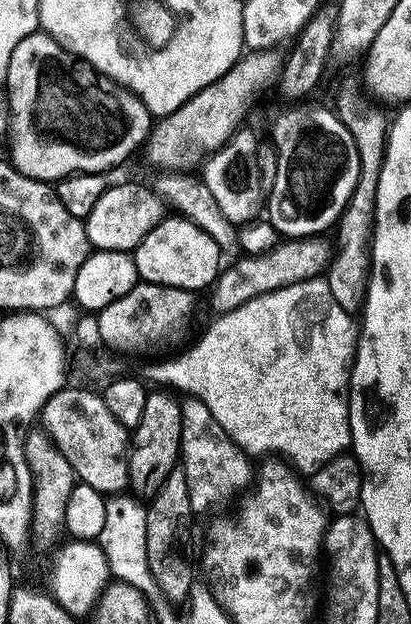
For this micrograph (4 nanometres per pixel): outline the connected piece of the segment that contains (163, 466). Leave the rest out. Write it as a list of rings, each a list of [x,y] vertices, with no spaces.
[[[168,391],[147,392],[140,423],[132,430],[128,450],[128,485],[139,498],[149,499],[179,464],[182,451],[182,407]]]

